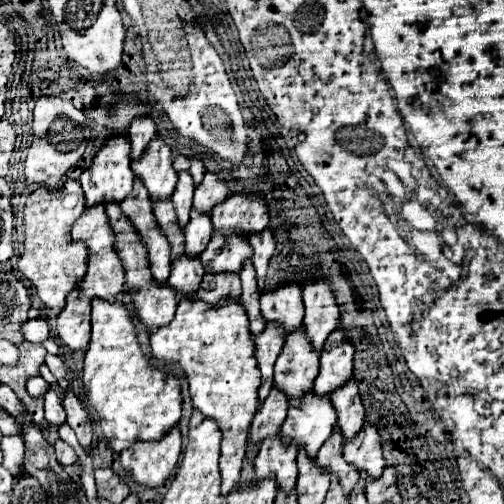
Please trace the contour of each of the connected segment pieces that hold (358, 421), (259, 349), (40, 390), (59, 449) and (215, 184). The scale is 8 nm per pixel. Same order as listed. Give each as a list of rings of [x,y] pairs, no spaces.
[[[352,376],[344,386],[334,390],[330,398],[338,414],[338,426],[342,430],[342,436],[348,440],[356,432],[360,432],[360,426],[364,422],[364,406],[358,392],[358,380]]]
[[[266,322],[266,328],[262,334],[256,336],[256,360],[262,372],[262,384],[258,390],[258,398],[260,402],[264,402],[264,398],[268,396],[272,384],[274,384],[274,362],[284,346],[284,338],[286,338],[286,330],[280,322]]]
[[[36,376],[36,378],[30,378],[26,382],[26,388],[28,388],[30,396],[42,396],[48,390],[48,384],[46,384],[46,380],[42,376]]]
[[[58,440],[58,442],[54,444],[54,450],[56,450],[56,456],[58,456],[58,462],[60,462],[60,464],[64,464],[64,466],[76,464],[78,456],[76,456],[76,452],[72,450],[72,446],[66,444],[64,440]]]
[[[206,172],[204,180],[198,184],[194,192],[194,208],[200,212],[210,212],[212,206],[222,202],[230,194],[226,182],[214,172]]]

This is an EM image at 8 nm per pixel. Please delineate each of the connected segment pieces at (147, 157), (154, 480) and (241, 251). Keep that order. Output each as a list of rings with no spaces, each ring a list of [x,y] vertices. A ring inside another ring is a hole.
[[[156,136],[148,144],[140,160],[132,162],[132,170],[148,188],[152,202],[172,196],[172,190],[178,182],[178,174],[172,166],[170,146],[160,136]]]
[[[174,426],[172,430],[168,430],[168,434],[164,434],[158,442],[136,442],[132,444],[128,450],[122,450],[120,460],[124,470],[132,472],[132,480],[142,484],[142,486],[162,486],[166,482],[166,478],[170,476],[170,472],[174,470],[178,456],[180,456],[180,448],[182,448],[182,436],[180,436],[180,428]]]
[[[214,230],[208,248],[200,254],[200,260],[206,272],[220,274],[228,270],[238,274],[244,258],[250,256],[252,256],[252,246],[248,242],[248,236],[236,230]]]

